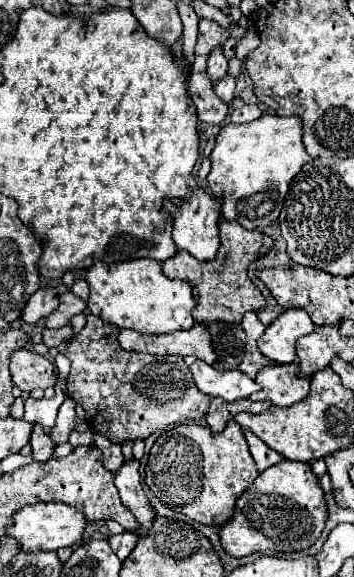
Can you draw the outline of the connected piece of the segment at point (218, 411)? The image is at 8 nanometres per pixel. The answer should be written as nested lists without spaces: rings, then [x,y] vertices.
[[[219,397],[211,399],[209,411],[207,411],[207,425],[213,433],[221,433],[225,429],[225,425],[241,411],[255,411],[255,403],[251,399],[241,399],[241,401],[221,401]]]

